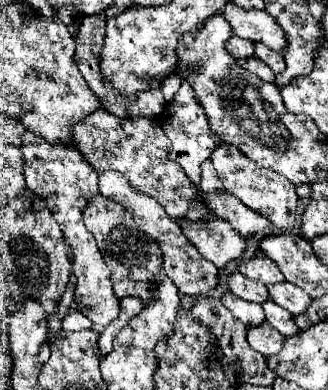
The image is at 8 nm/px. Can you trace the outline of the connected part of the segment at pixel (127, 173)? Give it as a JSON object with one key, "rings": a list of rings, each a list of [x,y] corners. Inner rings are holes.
{"rings":[[[105,109],[93,111],[85,121],[73,127],[73,139],[85,161],[97,171],[113,169],[121,173],[133,189],[153,197],[167,213],[185,213],[189,203],[197,197],[197,187],[185,177],[181,167],[169,159],[171,141],[161,129],[159,121],[145,117],[119,119]]]}

